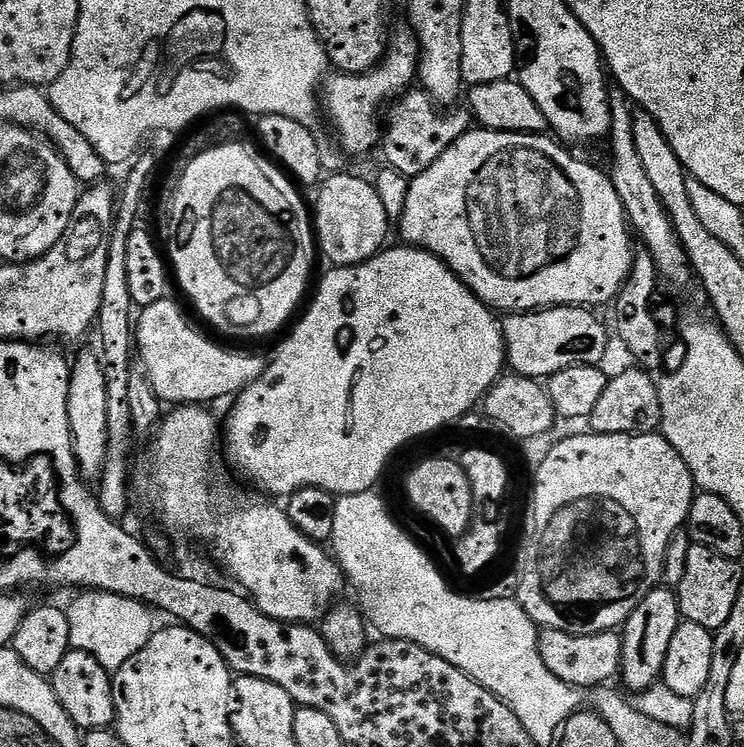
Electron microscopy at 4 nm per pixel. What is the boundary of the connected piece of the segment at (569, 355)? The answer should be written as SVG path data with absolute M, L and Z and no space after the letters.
M561 306L507 315L500 327L509 369L517 376L547 378L583 364L599 365L608 348L610 332L605 321L592 312L595 311L584 306Z

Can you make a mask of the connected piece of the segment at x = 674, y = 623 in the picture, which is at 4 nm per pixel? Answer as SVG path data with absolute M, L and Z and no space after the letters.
M668 586L657 587L645 591L622 626L618 649L618 676L636 694L652 687L661 679L668 643L670 638L674 638L674 630L678 630L682 622L675 591Z

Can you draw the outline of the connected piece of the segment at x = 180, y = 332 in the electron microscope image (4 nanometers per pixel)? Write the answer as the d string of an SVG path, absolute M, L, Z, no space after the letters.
M172 298L154 302L139 315L140 321L134 327L134 352L144 363L143 379L148 381L153 394L165 405L208 406L211 400L235 397L265 370L266 360L262 357L219 348L202 333L195 332Z

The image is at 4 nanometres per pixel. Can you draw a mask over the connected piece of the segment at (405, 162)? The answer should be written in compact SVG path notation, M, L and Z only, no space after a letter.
M418 88L411 89L399 97L389 110L389 114L388 111L386 114L387 128L385 134L383 131L380 147L382 146L387 164L408 180L425 172L454 141L464 136L470 128L470 118L467 113L442 115L445 113L439 112L426 94Z

